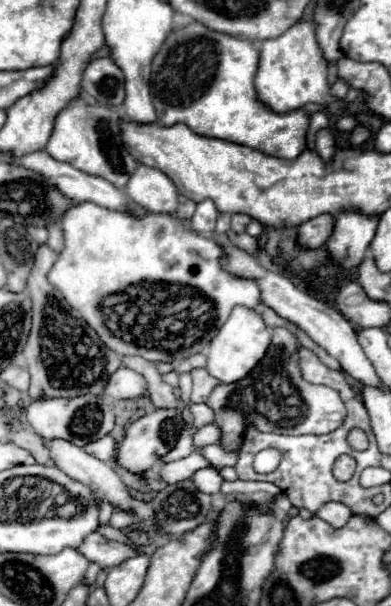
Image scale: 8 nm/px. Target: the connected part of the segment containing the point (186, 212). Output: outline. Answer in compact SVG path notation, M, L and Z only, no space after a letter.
M180 195L180 207L178 207L178 211L176 211L176 215L182 215L182 217L192 217L194 215L194 211L196 211L196 203L192 201L192 199L188 199L188 197L184 197L184 195Z

